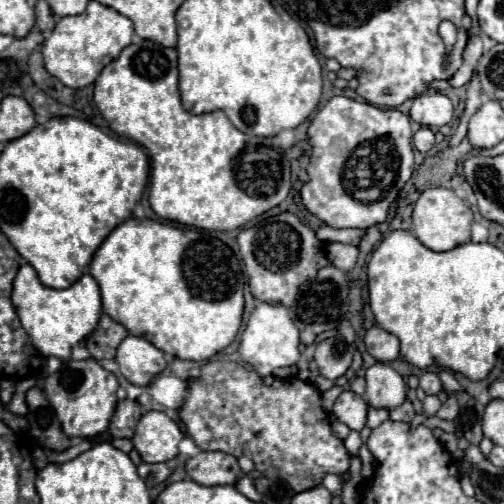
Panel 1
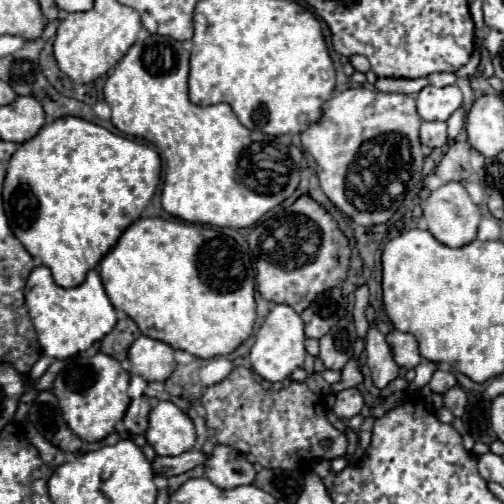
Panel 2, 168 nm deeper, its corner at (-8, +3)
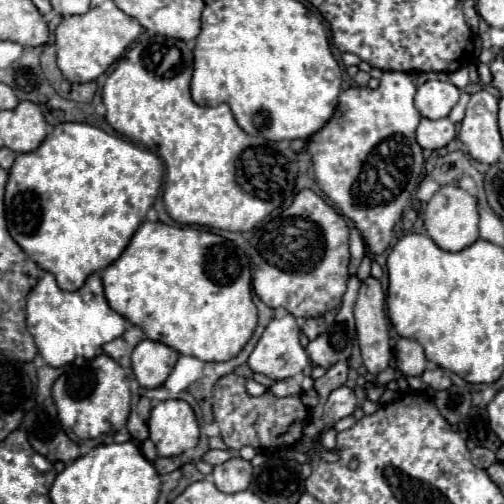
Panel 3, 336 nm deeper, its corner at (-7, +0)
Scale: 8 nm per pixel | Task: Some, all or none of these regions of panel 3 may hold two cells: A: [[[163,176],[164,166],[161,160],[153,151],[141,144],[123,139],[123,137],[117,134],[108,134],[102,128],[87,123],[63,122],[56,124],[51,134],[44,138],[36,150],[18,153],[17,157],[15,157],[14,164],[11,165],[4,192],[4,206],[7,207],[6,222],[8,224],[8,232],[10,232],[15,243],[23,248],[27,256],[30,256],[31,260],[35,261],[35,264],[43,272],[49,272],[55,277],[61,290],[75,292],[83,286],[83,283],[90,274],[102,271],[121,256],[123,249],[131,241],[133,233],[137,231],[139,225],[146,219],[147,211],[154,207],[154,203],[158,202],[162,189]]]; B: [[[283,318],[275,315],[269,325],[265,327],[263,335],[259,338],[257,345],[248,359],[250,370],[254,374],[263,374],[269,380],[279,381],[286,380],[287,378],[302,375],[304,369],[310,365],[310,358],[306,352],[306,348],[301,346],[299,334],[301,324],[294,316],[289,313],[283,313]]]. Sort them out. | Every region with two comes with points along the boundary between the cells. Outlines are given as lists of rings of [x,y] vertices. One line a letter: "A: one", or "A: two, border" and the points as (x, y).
A: one
B: one

